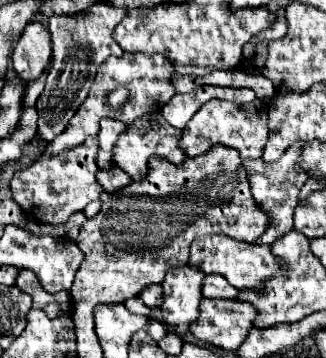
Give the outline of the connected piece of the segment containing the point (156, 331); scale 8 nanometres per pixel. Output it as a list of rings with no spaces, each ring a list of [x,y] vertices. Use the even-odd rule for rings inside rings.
[[[148,318],[148,324],[146,326],[148,326],[148,330],[146,330],[148,336],[152,340],[156,340],[156,342],[166,334],[166,324],[160,322],[160,320],[156,320],[156,318]]]

